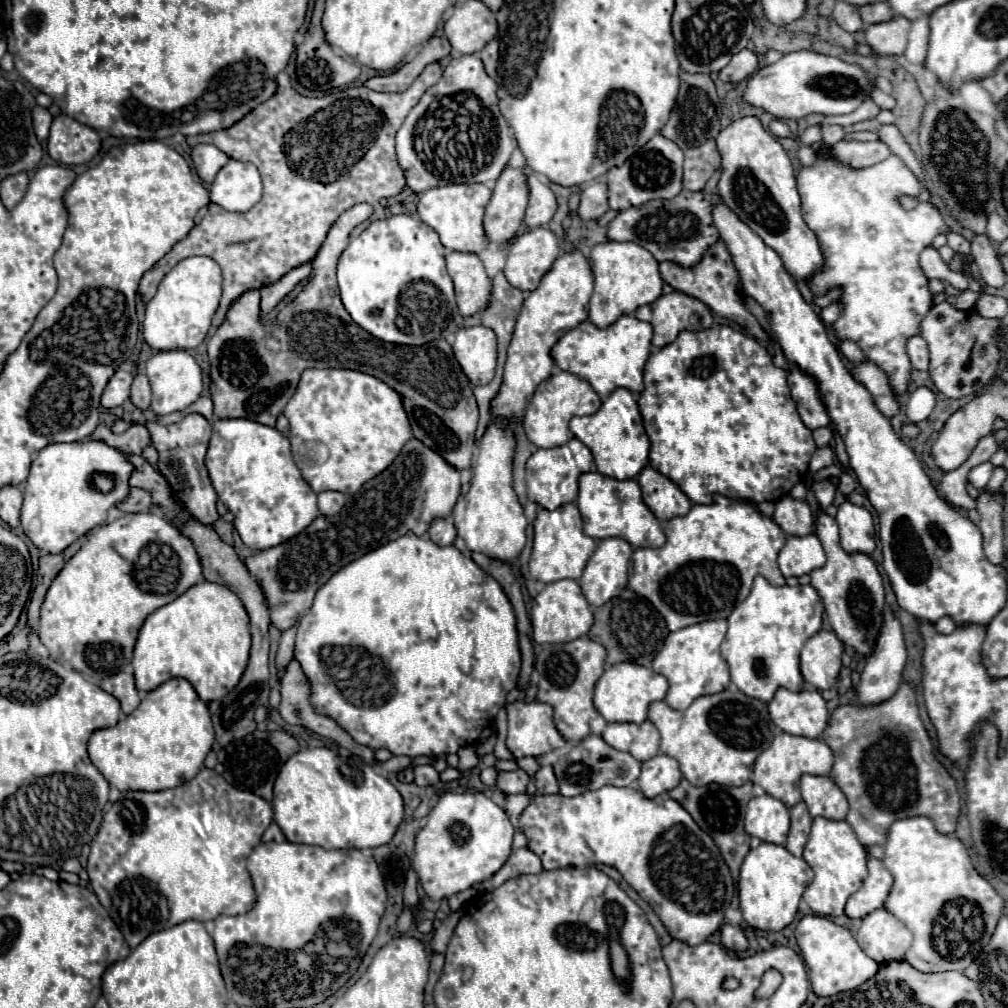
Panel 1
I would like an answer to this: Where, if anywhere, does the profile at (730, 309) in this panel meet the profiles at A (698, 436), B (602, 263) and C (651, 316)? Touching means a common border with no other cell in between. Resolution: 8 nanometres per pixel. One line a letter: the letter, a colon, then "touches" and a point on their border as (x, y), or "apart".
A: touches (753, 336)
B: touches (660, 273)
C: touches (694, 298)

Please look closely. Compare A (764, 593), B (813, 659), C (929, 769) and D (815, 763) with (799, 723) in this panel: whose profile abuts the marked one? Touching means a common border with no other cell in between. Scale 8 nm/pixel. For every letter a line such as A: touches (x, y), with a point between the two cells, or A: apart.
A: touches (788, 690)
B: touches (814, 689)
C: touches (827, 723)
D: touches (798, 735)

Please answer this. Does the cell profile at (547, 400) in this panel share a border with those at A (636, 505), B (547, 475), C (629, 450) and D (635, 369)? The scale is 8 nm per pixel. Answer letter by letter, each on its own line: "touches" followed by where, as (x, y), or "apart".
A: apart
B: touches (553, 446)
C: touches (582, 415)
D: touches (584, 380)

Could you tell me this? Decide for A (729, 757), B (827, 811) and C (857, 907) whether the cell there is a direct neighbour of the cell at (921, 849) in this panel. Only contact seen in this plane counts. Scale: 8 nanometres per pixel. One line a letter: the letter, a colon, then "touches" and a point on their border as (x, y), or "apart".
A: apart
B: apart
C: touches (892, 883)

